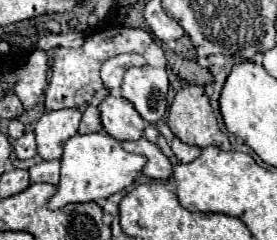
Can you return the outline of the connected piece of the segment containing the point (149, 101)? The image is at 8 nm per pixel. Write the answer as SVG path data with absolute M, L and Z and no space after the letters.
M130 68L124 74L122 96L134 104L138 114L156 124L166 112L166 92L168 92L168 76L164 68Z

